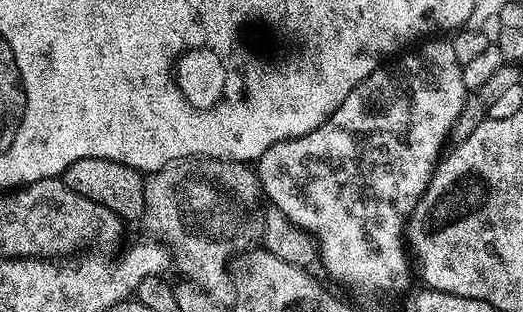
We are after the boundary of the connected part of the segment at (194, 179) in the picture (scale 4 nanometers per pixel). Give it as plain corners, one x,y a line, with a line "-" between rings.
182,158
176,162
165,164
159,170
148,173
143,183
145,188
145,204
146,210
143,211
142,221
147,221
147,226
152,230
156,239
162,240
166,245
170,246
172,251
177,255
177,266
184,270
188,279
194,280
204,288
216,288
226,280
227,274
223,271
222,258
227,258
230,254
236,256
242,255
244,252
250,251
252,247
260,241
261,230
261,210
259,214
259,205
264,205
265,195
263,193
263,185
259,182
258,173
246,162
234,162
233,160
225,160
224,158

